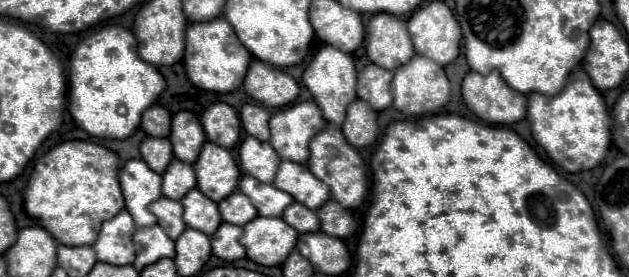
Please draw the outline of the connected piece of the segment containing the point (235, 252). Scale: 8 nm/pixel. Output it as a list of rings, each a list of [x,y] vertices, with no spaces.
[[[221,223],[219,229],[211,235],[211,247],[213,255],[217,255],[223,261],[235,261],[245,257],[245,249],[239,243],[243,229],[231,223]]]

